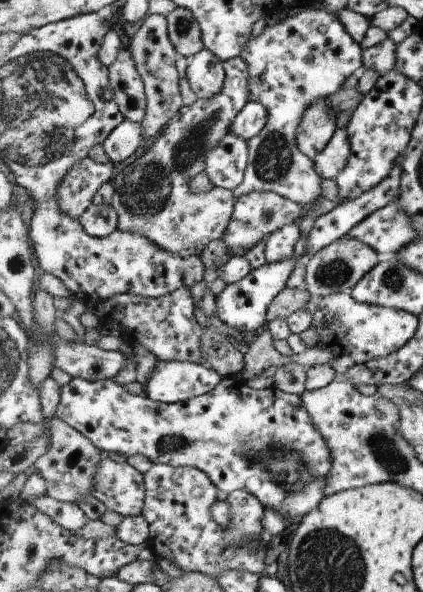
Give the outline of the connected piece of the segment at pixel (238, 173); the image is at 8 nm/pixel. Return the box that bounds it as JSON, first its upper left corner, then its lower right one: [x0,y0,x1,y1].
[205,132,250,191]

